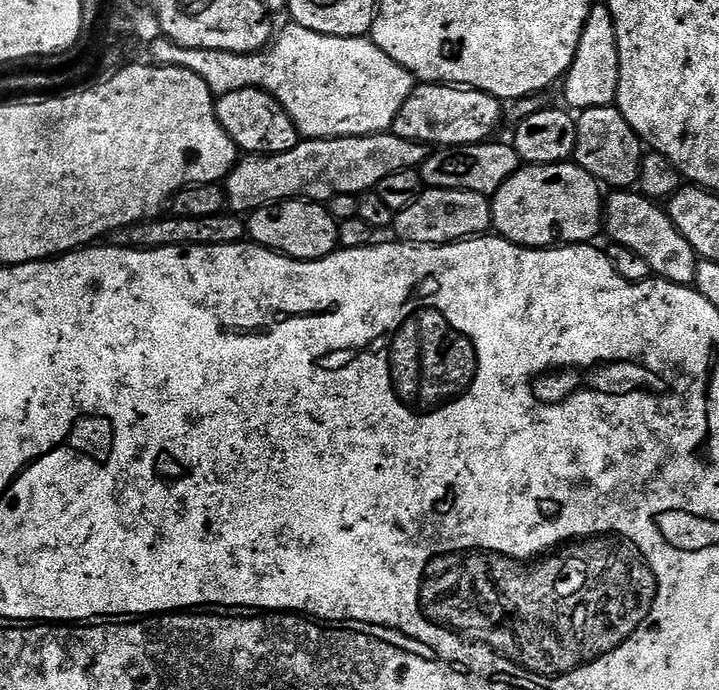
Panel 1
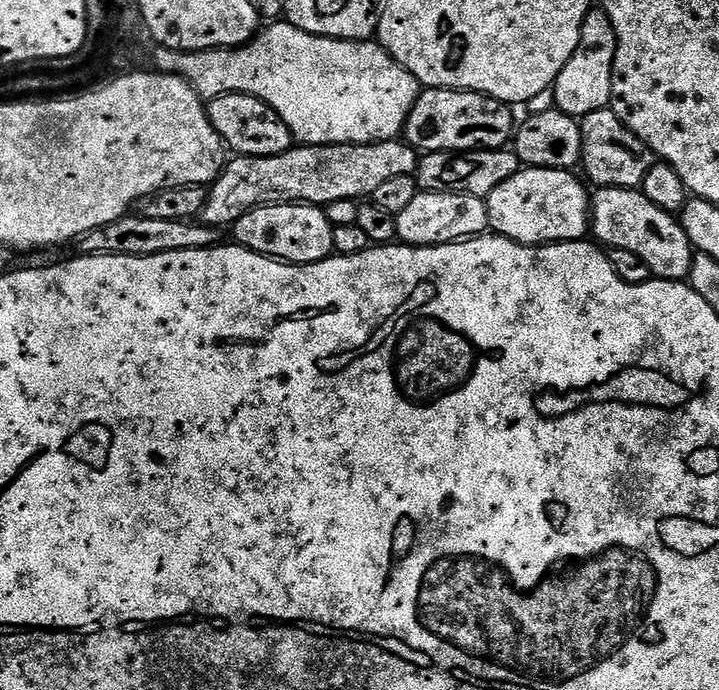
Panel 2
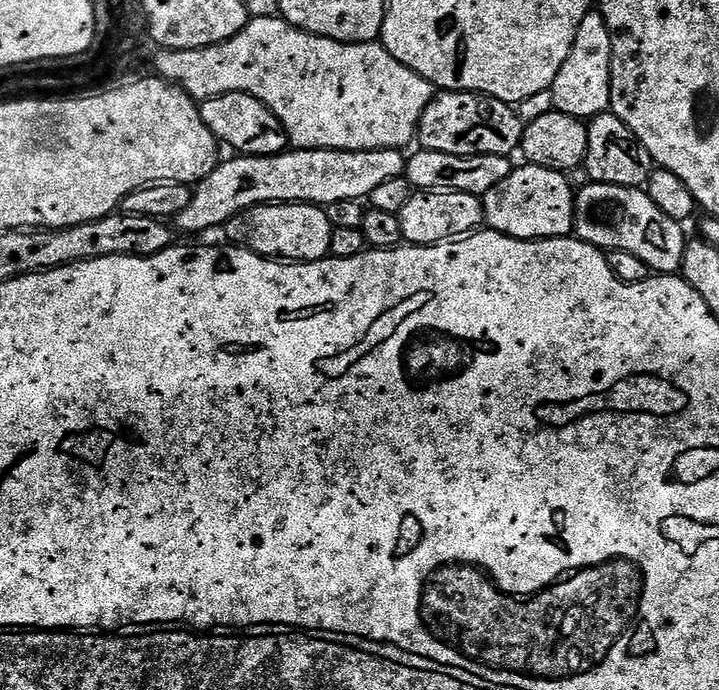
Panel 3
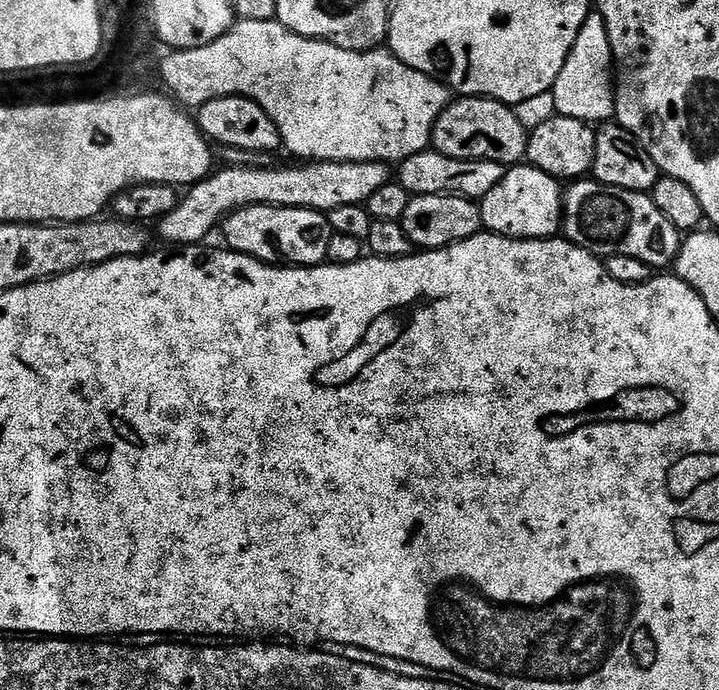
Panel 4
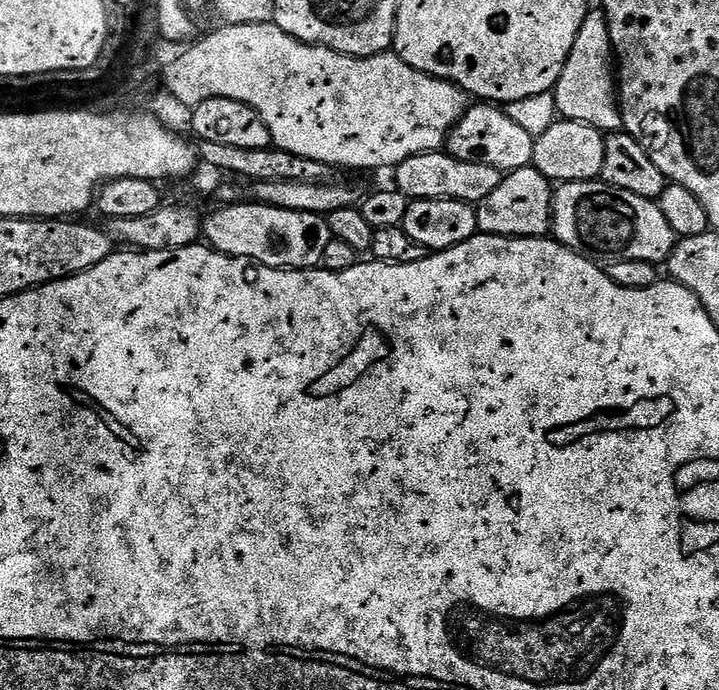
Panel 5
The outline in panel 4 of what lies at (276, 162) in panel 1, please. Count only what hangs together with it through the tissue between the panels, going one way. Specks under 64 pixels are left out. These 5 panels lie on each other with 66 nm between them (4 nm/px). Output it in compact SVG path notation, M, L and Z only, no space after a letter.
M318 160L297 163L297 168L241 168L224 166L213 171L205 180L191 185L177 199L174 210L158 221L160 236L171 246L200 246L211 228L219 229L223 221L240 208L255 204L273 204L279 208L313 208L327 213L334 206L367 205L370 194L390 182L389 165L378 162L338 162Z

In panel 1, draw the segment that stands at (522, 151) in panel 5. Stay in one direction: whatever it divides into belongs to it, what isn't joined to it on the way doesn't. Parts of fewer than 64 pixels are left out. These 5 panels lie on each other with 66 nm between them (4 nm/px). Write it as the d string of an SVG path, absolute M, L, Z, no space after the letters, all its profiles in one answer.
M420 82L413 87L410 98L402 102L402 110L398 110L398 118L394 118L390 130L398 138L419 144L459 148L461 144L491 141L495 137L492 135L500 128L500 119L503 121L505 116L501 101L488 92L479 92L467 86Z

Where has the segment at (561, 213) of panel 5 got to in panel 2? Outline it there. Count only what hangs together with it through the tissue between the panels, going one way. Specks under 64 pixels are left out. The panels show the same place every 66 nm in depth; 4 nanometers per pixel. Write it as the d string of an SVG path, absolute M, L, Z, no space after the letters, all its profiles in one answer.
M596 188L590 196L590 232L605 249L610 248L625 248L630 250L630 254L638 254L638 258L642 258L642 262L646 262L646 266L650 266L653 277L657 280L678 280L681 282L687 281L690 270L692 269L692 258L694 255L694 249L690 238L686 234L683 223L673 213L664 212L658 206L654 206L654 202L650 202L650 198L646 198L643 192L635 188Z

